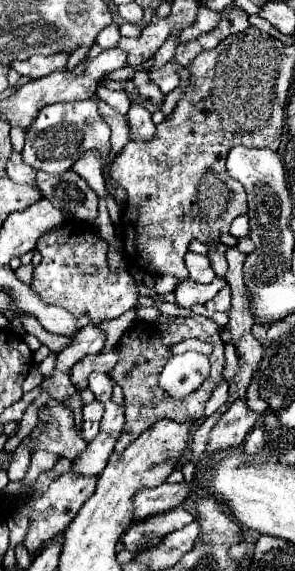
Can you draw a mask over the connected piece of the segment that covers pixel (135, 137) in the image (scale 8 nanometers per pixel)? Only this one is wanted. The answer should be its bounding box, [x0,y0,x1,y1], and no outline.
[128,103,154,141]

